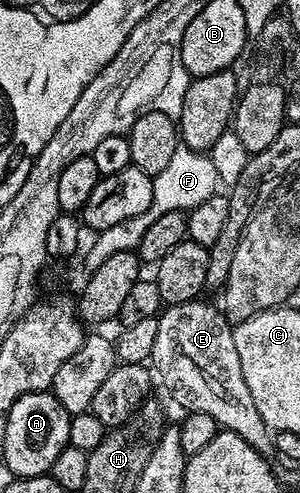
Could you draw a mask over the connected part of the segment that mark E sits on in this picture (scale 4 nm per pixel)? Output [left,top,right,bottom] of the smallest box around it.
[149,300,275,456]

